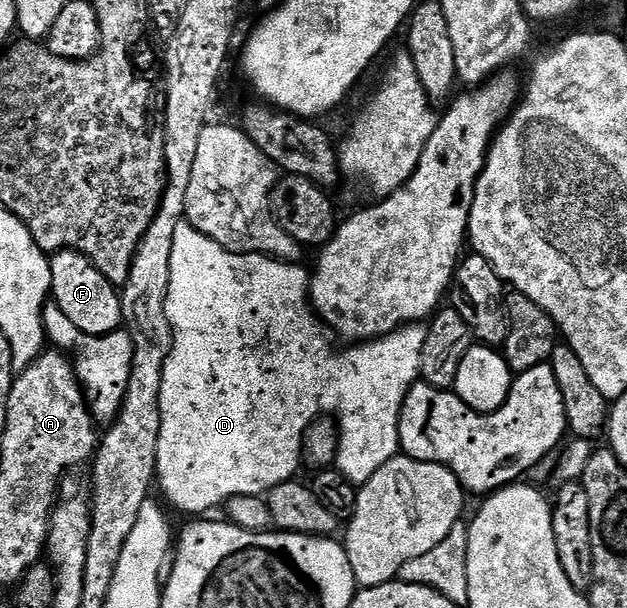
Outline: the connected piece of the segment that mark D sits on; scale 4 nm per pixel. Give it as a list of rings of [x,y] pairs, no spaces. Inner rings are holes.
[[[188,222],[175,226],[175,240],[171,242],[169,285],[165,299],[165,318],[169,323],[173,344],[170,346],[167,362],[163,366],[163,378],[159,386],[161,425],[157,442],[155,480],[159,488],[161,484],[162,494],[181,512],[205,514],[208,513],[205,512],[208,508],[220,509],[226,500],[236,496],[264,497],[278,479],[277,448],[285,448],[288,444],[296,445],[306,426],[322,414],[335,414],[337,421],[335,468],[350,484],[354,486],[366,484],[388,460],[398,455],[401,408],[405,404],[407,394],[419,380],[423,342],[427,338],[426,325],[421,322],[406,324],[404,328],[396,328],[386,336],[378,336],[376,340],[366,340],[356,346],[345,346],[342,352],[333,352],[332,342],[324,336],[324,332],[327,332],[326,325],[311,311],[309,299],[311,276],[308,271],[305,273],[301,266],[297,262],[274,260],[271,256],[228,252],[226,248],[220,248],[215,241],[208,240],[204,232],[196,232]]]

